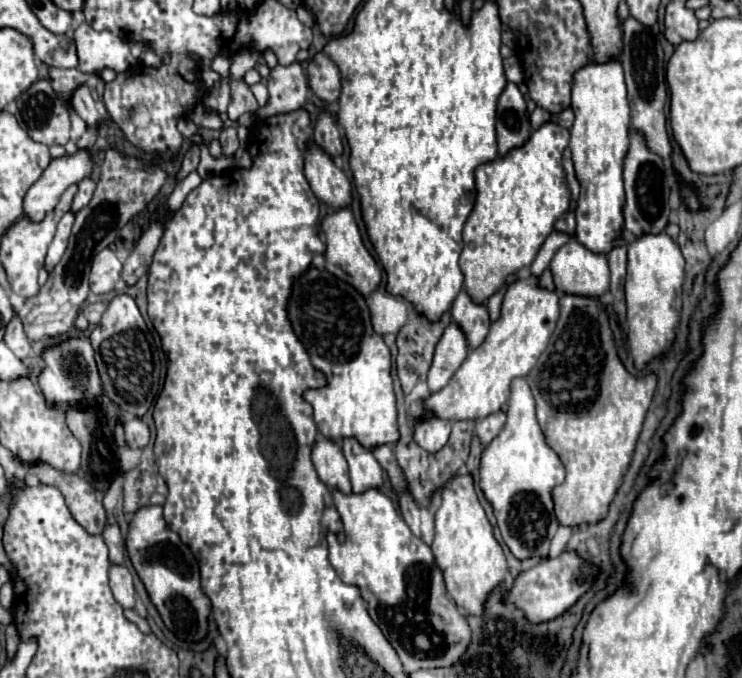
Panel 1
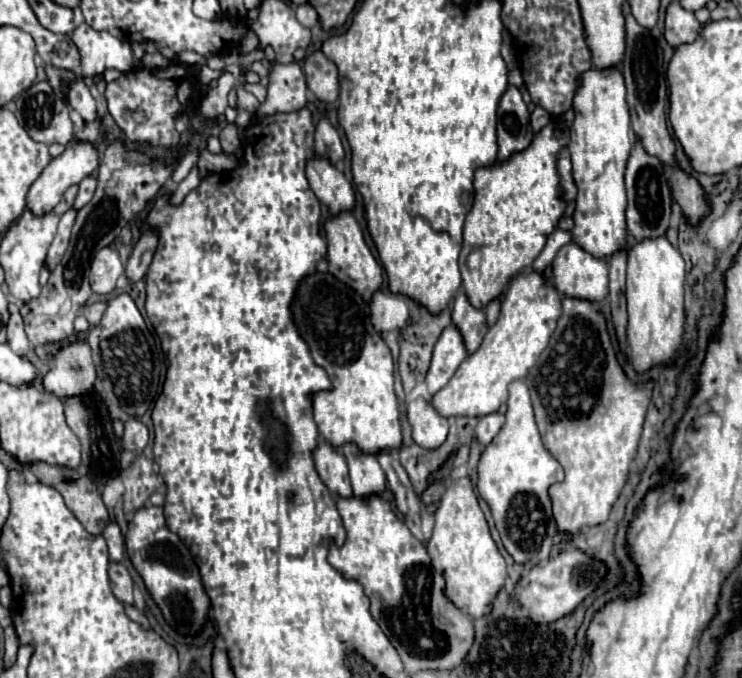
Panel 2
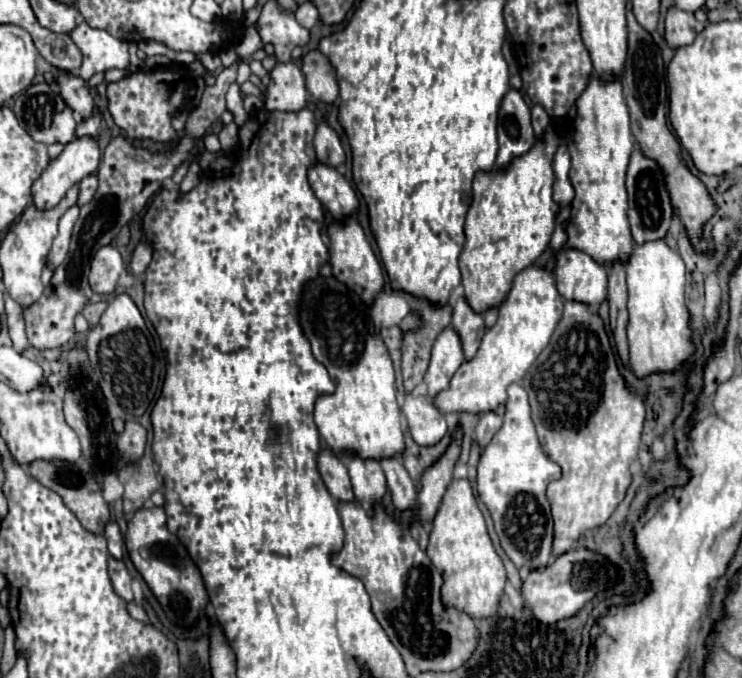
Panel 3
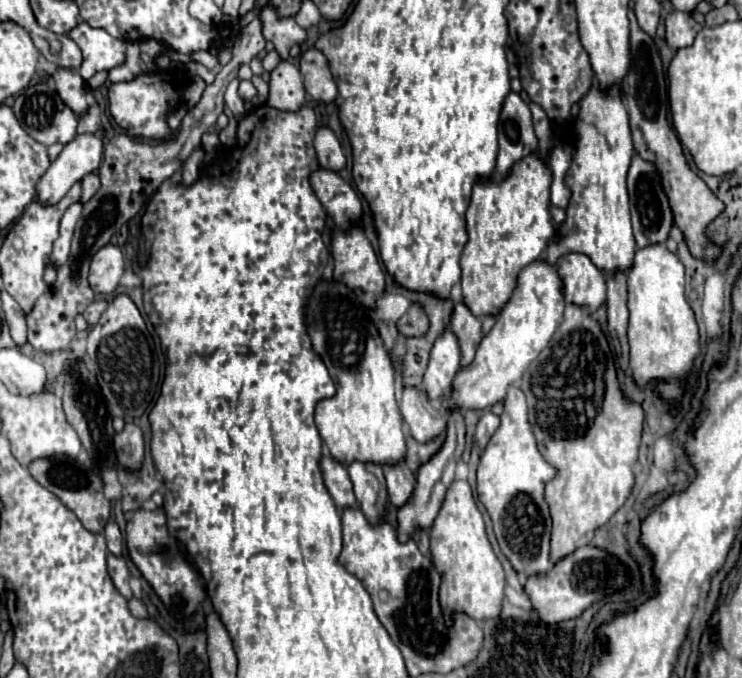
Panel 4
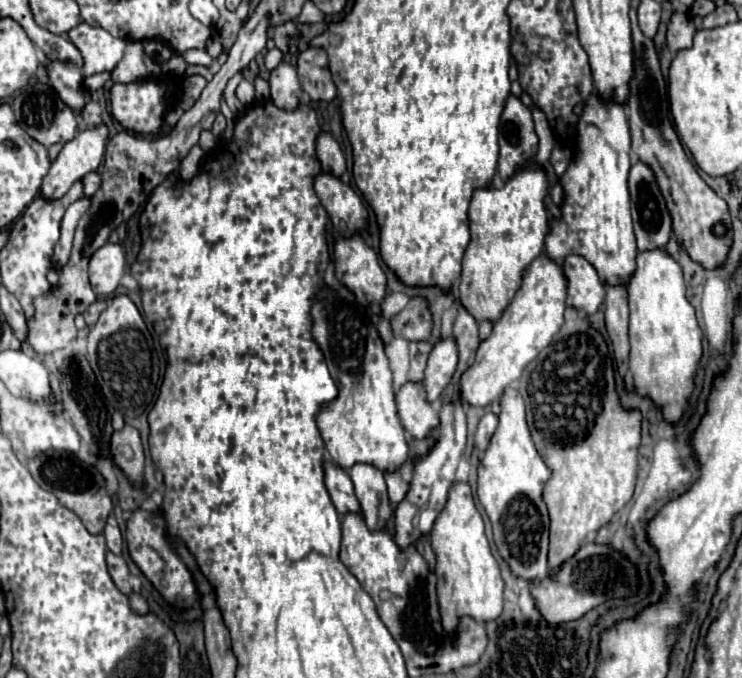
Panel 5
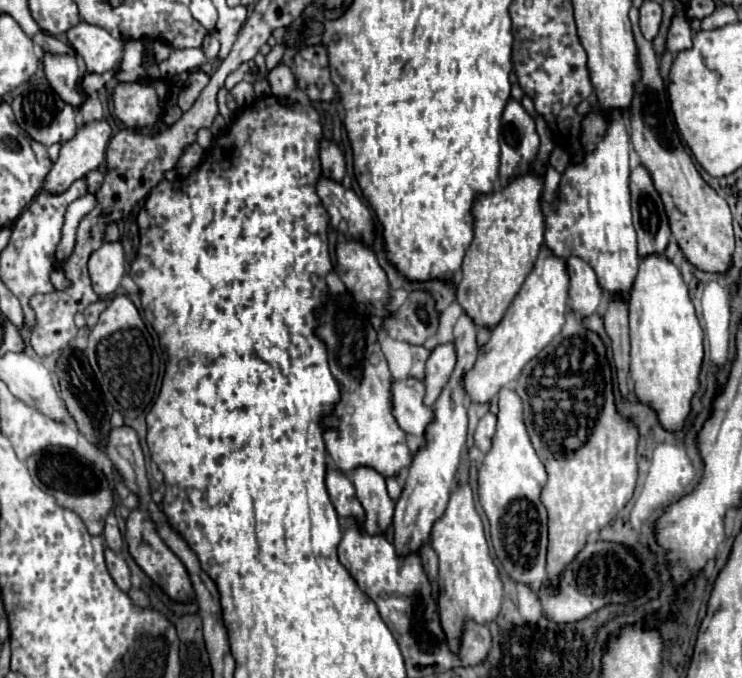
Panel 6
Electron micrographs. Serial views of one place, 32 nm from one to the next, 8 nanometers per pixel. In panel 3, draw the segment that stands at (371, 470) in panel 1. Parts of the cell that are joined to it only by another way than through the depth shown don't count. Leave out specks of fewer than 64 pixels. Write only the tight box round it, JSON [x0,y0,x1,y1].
[346,458,386,506]

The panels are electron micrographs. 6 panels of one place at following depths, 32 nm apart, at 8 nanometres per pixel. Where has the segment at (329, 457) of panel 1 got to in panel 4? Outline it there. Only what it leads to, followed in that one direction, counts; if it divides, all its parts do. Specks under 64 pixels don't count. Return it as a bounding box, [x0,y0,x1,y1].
[320,458,358,510]

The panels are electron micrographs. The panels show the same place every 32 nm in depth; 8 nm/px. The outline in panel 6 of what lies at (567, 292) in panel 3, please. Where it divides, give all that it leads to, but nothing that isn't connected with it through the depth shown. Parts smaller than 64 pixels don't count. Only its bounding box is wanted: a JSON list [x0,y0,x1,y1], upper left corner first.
[566,256,604,318]

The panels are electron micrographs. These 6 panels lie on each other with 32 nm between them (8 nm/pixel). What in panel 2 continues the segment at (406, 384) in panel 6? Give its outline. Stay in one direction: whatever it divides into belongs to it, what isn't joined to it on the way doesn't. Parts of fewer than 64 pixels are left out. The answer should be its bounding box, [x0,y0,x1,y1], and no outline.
[406,398,448,450]

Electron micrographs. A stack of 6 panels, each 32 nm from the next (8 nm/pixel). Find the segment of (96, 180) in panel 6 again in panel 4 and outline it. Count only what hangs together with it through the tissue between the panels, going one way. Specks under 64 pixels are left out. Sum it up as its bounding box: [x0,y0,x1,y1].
[80,174,100,202]

